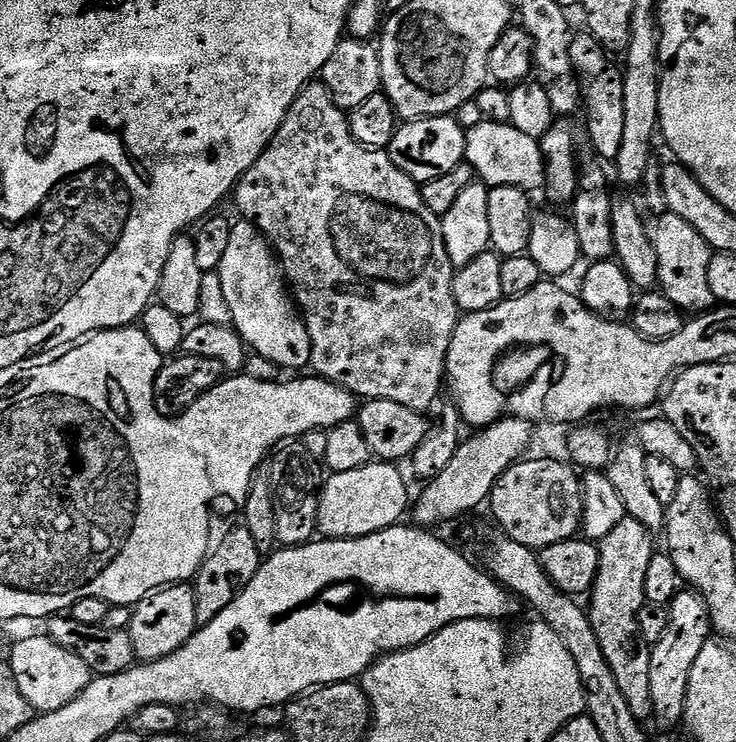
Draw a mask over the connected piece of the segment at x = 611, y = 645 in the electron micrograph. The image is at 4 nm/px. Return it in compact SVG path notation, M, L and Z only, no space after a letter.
M635 522L615 528L603 539L599 545L600 570L590 592L592 608L587 609L588 620L594 626L594 634L598 638L598 646L602 646L602 654L606 654L610 670L614 670L614 682L618 682L618 690L622 690L630 710L641 722L647 721L647 716L651 717L654 712L650 684L652 653L638 639L639 615L646 607L646 574L654 555L652 540L653 533Z

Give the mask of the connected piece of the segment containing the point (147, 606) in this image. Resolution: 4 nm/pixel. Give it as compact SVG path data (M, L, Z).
M178 583L137 604L131 613L128 631L135 657L149 663L178 651L193 637L198 627L196 593L189 583Z

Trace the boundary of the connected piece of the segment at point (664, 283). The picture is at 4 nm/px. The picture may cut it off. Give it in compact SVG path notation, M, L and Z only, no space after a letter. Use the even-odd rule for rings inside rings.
M665 211L651 233L658 258L658 288L662 295L684 314L703 314L717 303L710 290L710 262L714 249L686 218Z

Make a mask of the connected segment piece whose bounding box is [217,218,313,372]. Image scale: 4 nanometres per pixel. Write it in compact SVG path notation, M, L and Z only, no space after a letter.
M242 218L231 225L228 247L217 271L232 313L231 325L241 335L245 345L266 359L263 361L283 371L305 371L312 363L310 336L290 295L280 261L268 241L249 221Z

